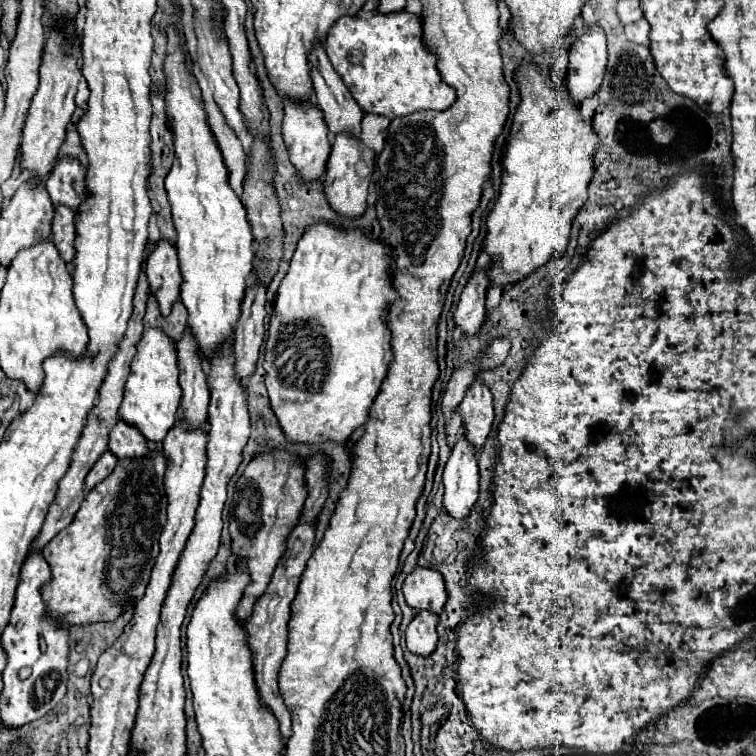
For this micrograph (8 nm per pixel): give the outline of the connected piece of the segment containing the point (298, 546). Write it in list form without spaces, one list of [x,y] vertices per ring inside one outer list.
[[[304,524],[296,526],[288,534],[288,546],[284,556],[280,558],[272,580],[266,588],[266,592],[260,596],[260,600],[254,604],[254,614],[246,622],[246,632],[248,632],[248,646],[252,648],[252,664],[256,672],[256,686],[260,692],[260,700],[264,700],[264,706],[268,706],[270,712],[274,712],[278,724],[280,724],[280,736],[284,736],[284,742],[290,738],[290,712],[284,708],[284,702],[278,692],[278,672],[280,664],[286,658],[286,640],[288,640],[288,620],[290,620],[290,604],[298,592],[300,576],[306,568],[308,558],[312,556],[312,546],[314,546],[314,526]]]

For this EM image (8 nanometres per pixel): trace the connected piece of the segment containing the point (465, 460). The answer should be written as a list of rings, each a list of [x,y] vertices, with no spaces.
[[[462,438],[444,468],[444,500],[442,508],[454,520],[464,520],[470,516],[472,506],[478,500],[478,456],[470,442]]]

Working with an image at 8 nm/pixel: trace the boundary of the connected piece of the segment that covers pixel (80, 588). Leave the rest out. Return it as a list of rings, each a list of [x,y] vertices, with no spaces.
[[[112,452],[100,456],[86,476],[84,488],[88,494],[72,524],[58,532],[42,550],[52,572],[42,588],[42,600],[48,616],[68,624],[68,628],[112,622],[124,614],[144,596],[158,556],[158,538],[166,520],[166,492],[162,484],[166,458],[162,452],[152,452],[152,458],[116,462]]]

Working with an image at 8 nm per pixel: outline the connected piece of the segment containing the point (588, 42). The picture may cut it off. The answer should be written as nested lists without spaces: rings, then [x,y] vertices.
[[[592,24],[588,28],[588,32],[584,32],[582,36],[576,36],[576,42],[570,50],[570,66],[568,66],[568,92],[572,94],[572,102],[576,106],[580,106],[586,98],[594,96],[602,84],[606,72],[606,36],[604,32]]]

